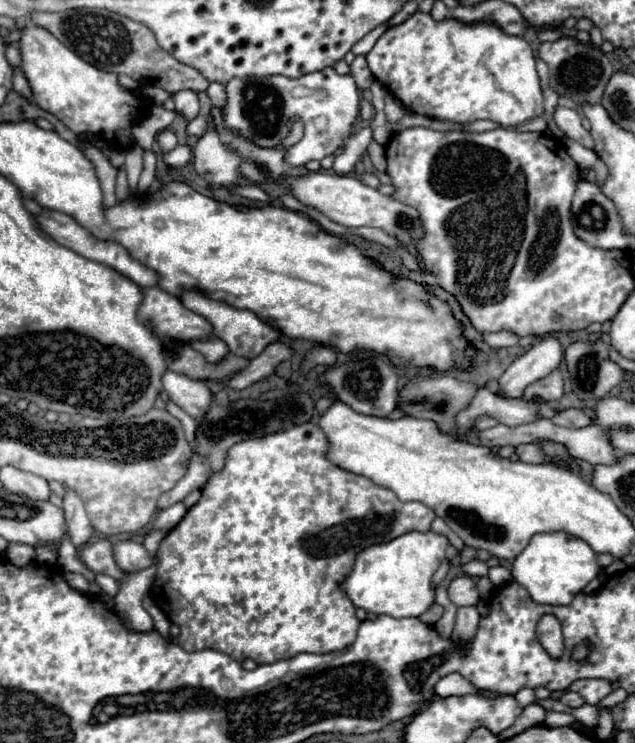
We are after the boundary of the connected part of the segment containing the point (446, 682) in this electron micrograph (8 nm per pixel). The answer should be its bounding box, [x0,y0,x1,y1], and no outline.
[435,672,477,698]

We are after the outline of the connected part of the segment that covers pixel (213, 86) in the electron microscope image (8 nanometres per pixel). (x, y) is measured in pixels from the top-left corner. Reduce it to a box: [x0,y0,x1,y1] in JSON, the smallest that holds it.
[207,82,227,109]

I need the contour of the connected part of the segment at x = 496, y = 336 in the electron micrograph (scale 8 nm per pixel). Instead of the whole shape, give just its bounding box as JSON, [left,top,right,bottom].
[483,330,521,348]

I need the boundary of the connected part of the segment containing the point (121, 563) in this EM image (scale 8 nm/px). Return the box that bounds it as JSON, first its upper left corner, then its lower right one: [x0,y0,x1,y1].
[113,540,155,572]

